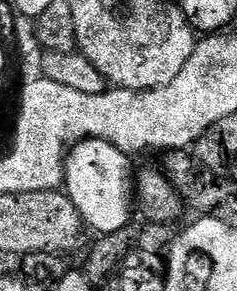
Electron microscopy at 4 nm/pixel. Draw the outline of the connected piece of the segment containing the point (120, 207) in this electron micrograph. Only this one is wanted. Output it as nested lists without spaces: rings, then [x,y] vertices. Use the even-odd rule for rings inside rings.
[[[84,139],[72,148],[65,161],[64,188],[66,195],[79,209],[86,226],[96,234],[110,235],[128,228],[133,211],[131,192],[133,171],[124,151],[102,139]],[[131,211],[131,213],[130,213]]]

